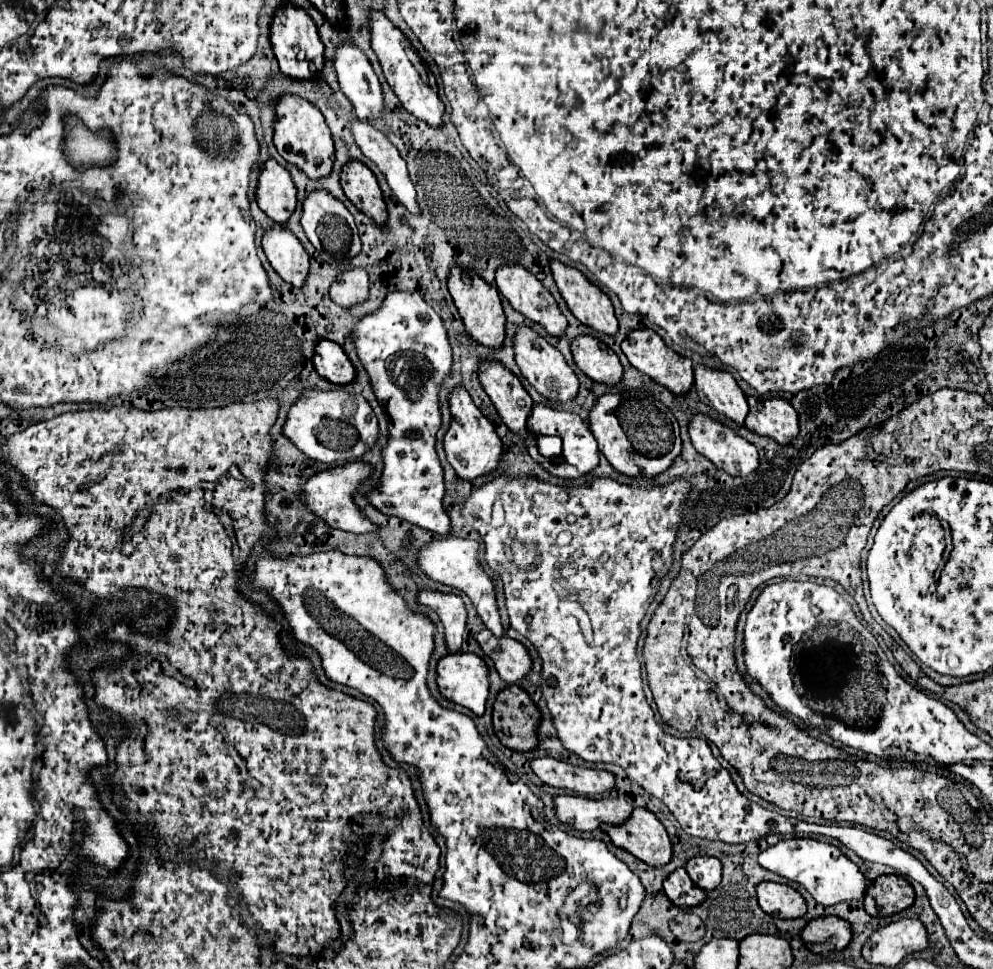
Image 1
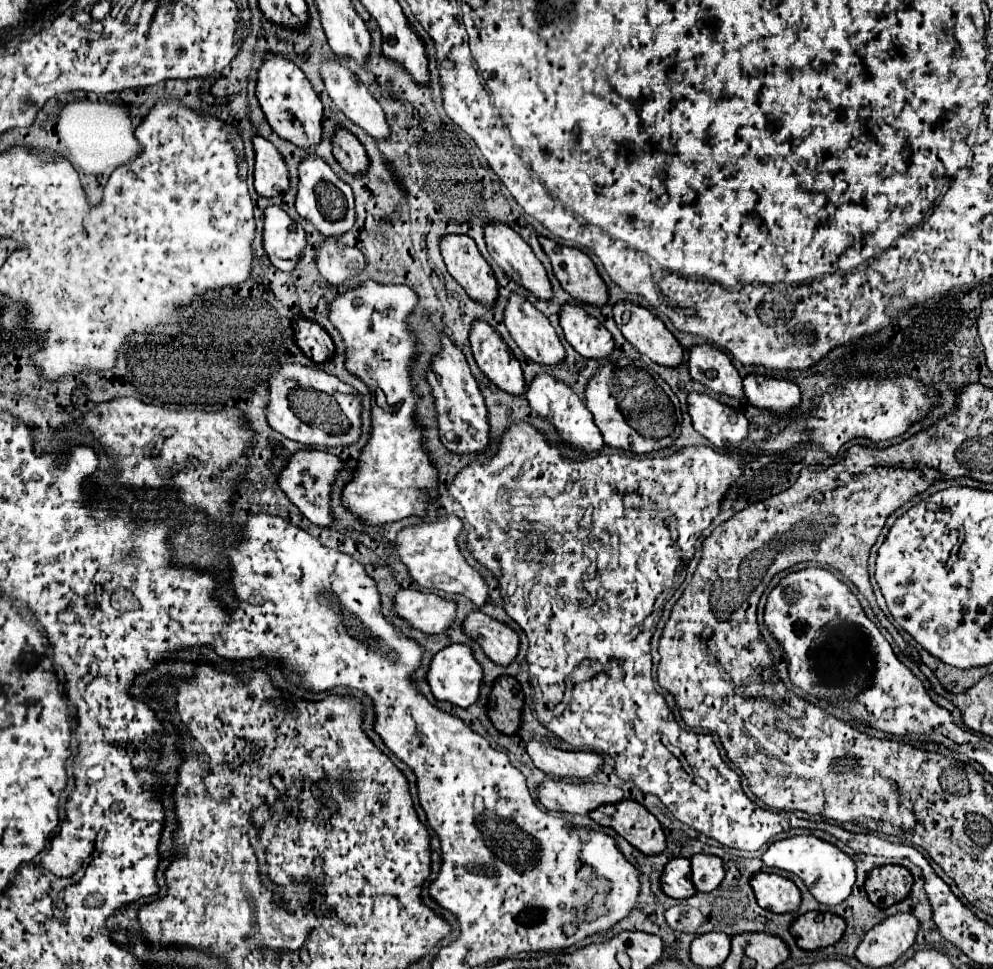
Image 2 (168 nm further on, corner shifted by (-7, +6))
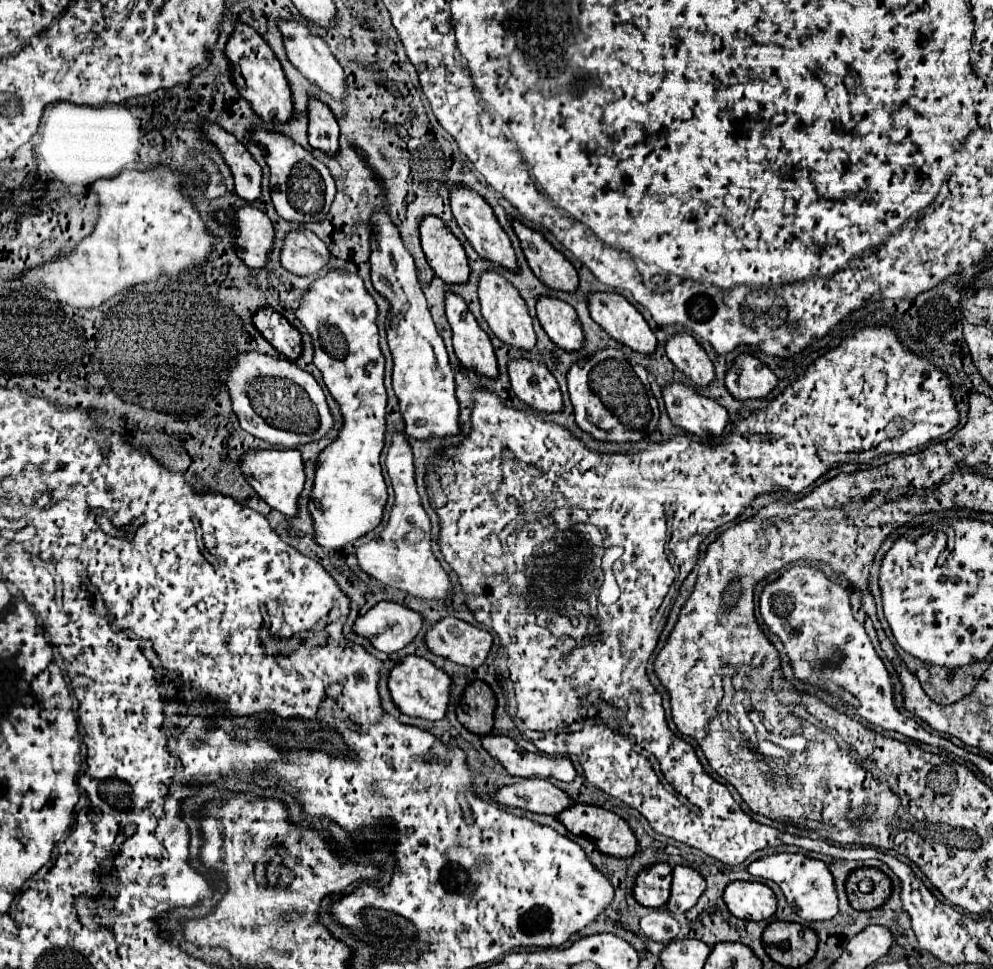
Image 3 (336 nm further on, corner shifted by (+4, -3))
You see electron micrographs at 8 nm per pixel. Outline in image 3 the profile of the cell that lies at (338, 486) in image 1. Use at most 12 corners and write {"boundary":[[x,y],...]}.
{"boundary":[[299,450],[245,454],[243,474],[287,518],[305,484]]}

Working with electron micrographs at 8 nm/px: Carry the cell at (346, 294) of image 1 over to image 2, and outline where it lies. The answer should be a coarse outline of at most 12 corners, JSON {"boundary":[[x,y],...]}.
{"boundary":[[324,237],[316,267],[338,285],[360,275],[366,261],[356,247]]}

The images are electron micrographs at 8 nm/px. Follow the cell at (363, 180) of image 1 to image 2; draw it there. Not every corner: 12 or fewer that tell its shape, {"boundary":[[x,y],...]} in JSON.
{"boundary":[[344,127],[334,131],[332,153],[348,173],[362,173],[368,157]]}

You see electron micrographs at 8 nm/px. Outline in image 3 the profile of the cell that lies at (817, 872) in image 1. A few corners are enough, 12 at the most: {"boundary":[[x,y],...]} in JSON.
{"boundary":[[801,852],[753,860],[751,876],[777,882],[807,922],[837,914],[835,880]]}

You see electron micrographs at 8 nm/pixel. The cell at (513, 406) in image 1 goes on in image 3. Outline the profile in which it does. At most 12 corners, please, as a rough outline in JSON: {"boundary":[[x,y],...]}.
{"boundary":[[447,294],[445,312],[459,362],[479,376],[499,368],[487,332],[463,298]]}

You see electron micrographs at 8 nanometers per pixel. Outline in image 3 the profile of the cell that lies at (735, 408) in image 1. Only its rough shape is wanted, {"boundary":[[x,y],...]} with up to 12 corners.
{"boundary":[[689,334],[671,336],[667,356],[695,386],[707,388],[715,368]]}

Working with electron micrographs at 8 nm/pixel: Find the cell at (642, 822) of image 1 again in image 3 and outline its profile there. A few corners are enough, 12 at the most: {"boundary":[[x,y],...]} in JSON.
{"boundary":[[575,804],[557,816],[603,854],[631,858],[639,842],[615,812]]}

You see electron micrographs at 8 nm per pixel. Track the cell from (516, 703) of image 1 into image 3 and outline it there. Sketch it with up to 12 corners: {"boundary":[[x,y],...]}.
{"boundary":[[475,680],[465,690],[457,718],[469,732],[493,730],[497,698]]}

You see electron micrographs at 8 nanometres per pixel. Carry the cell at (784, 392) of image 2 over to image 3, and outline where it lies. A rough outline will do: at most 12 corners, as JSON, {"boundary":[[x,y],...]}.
{"boundary":[[751,354],[729,368],[725,386],[737,400],[761,400],[777,376]]}

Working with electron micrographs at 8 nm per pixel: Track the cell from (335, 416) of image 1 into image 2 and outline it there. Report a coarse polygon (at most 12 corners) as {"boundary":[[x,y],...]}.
{"boundary":[[316,365],[268,379],[266,421],[304,447],[360,437],[360,395]]}

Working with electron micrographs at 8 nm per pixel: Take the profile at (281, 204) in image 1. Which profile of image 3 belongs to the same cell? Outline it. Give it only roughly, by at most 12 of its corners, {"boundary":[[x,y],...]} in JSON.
{"boundary":[[203,126],[247,202],[261,196],[263,170],[243,142],[219,126]]}

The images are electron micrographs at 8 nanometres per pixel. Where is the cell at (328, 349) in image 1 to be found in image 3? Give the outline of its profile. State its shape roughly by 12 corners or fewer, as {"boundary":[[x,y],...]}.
{"boundary":[[259,310],[253,322],[285,358],[303,352],[301,332],[283,314]]}

